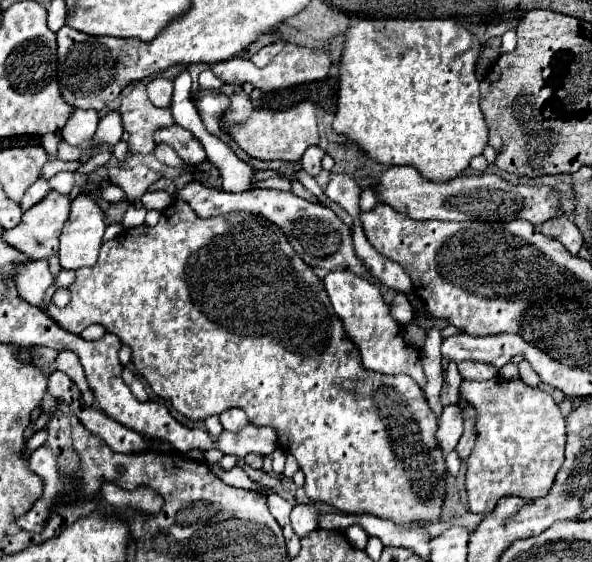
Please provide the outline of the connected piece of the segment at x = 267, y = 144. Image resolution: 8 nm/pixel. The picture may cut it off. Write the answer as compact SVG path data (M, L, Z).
M300 102L288 110L270 110L262 108L262 114L252 114L242 124L236 124L228 130L236 144L248 152L252 158L260 160L288 160L296 162L304 150L312 144L318 144L316 128L316 106L312 102Z

